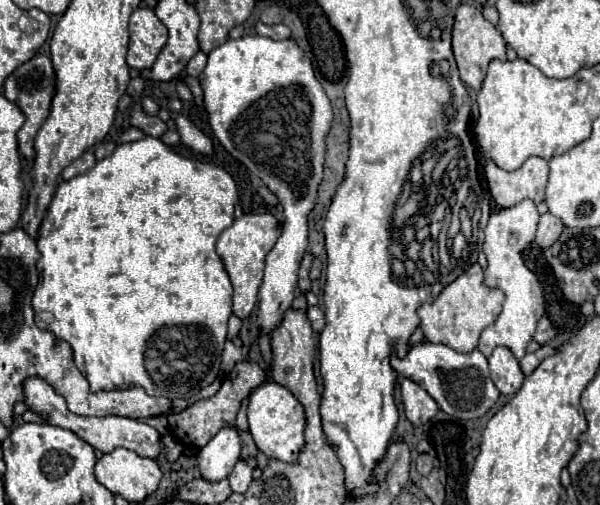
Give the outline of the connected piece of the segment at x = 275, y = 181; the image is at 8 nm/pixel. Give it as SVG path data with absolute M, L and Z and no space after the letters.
M253 34L253 36L243 36L237 40L227 40L225 44L209 52L209 60L205 70L199 74L199 82L205 94L209 124L217 140L233 158L241 160L241 164L245 164L247 170L257 174L283 206L281 236L277 244L273 246L273 250L267 254L265 278L259 288L257 324L261 330L271 332L279 324L283 312L291 306L295 298L293 288L297 284L297 270L307 250L307 234L309 234L307 222L309 222L311 210L317 204L317 194L323 180L325 138L331 130L333 108L323 86L317 82L313 74L311 60L307 60L305 52L297 46L293 38L271 40L259 34Z

